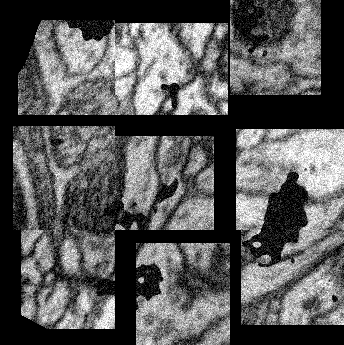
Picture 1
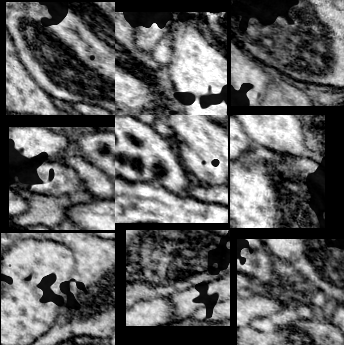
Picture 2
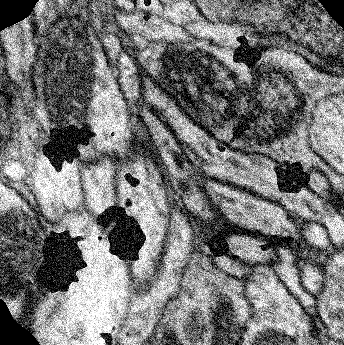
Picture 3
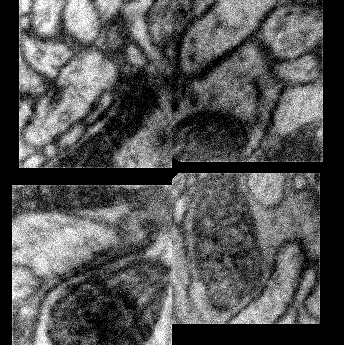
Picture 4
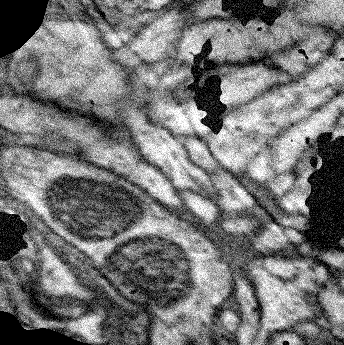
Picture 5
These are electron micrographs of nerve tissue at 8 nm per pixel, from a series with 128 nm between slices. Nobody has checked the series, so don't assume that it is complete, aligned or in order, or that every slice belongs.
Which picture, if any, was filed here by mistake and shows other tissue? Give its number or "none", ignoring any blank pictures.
none

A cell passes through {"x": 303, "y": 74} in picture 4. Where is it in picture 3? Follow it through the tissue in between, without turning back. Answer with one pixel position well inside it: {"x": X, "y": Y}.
{"x": 99, "y": 188}

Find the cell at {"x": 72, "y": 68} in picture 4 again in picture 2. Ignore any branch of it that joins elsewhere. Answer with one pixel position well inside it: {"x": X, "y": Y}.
{"x": 130, "y": 149}

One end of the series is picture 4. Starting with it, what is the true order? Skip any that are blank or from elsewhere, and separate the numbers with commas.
4, 2, 3, 1, 5

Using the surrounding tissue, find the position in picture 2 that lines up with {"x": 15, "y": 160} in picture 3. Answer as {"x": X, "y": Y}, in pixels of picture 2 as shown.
{"x": 327, "y": 98}

